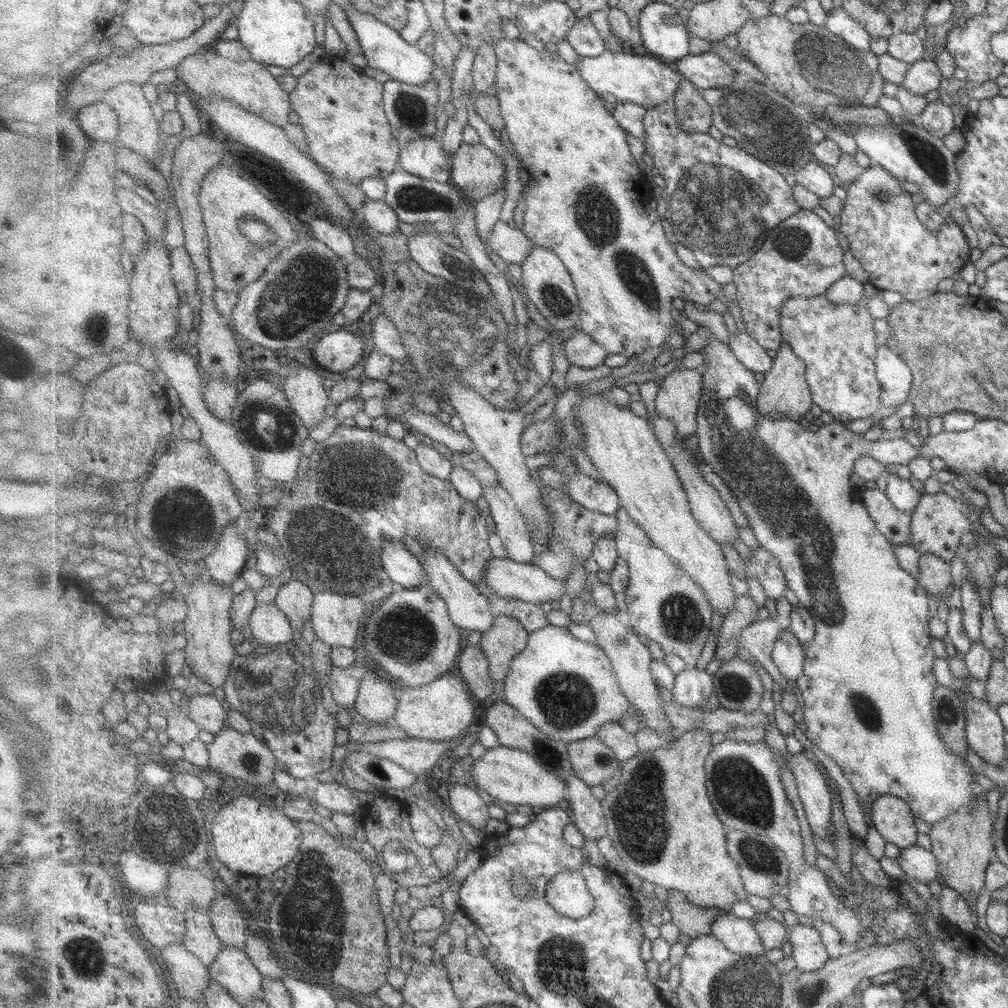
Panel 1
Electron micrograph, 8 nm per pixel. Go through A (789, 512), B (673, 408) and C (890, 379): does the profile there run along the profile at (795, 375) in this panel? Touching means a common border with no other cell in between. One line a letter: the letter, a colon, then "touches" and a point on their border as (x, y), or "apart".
A: touches (770, 414)
B: apart
C: apart

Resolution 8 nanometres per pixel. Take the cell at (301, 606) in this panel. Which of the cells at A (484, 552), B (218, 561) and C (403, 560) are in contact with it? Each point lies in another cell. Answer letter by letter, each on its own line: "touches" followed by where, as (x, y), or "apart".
A: touches (305, 583)
B: apart
C: apart

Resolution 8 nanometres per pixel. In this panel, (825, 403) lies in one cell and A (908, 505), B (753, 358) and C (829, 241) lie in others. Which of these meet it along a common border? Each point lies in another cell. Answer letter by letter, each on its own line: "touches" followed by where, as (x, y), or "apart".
A: apart
B: apart
C: touches (784, 304)

